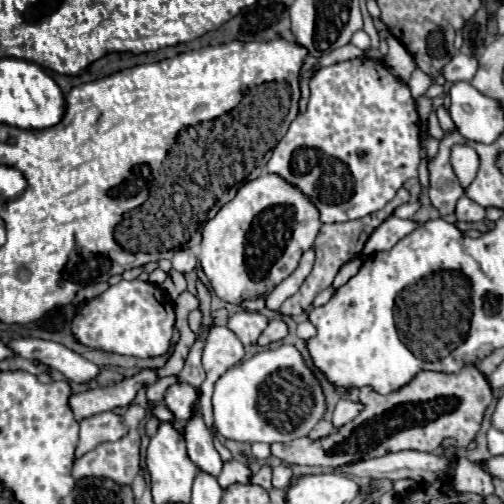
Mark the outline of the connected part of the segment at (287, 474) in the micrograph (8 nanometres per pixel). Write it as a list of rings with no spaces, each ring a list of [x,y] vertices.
[[[277,466],[273,468],[273,488],[287,488],[291,478],[291,470],[285,466]]]

